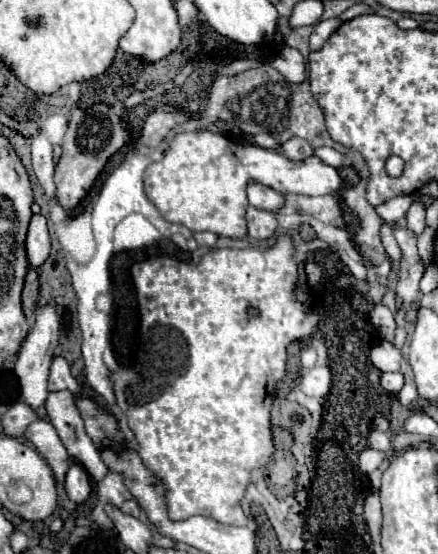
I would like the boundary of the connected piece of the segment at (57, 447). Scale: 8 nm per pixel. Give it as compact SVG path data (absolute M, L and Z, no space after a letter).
M34 420L26 430L26 438L38 448L42 458L48 462L48 466L52 468L52 472L56 476L56 482L62 484L64 476L70 468L70 456L68 456L64 444L60 442L54 426L44 420Z

